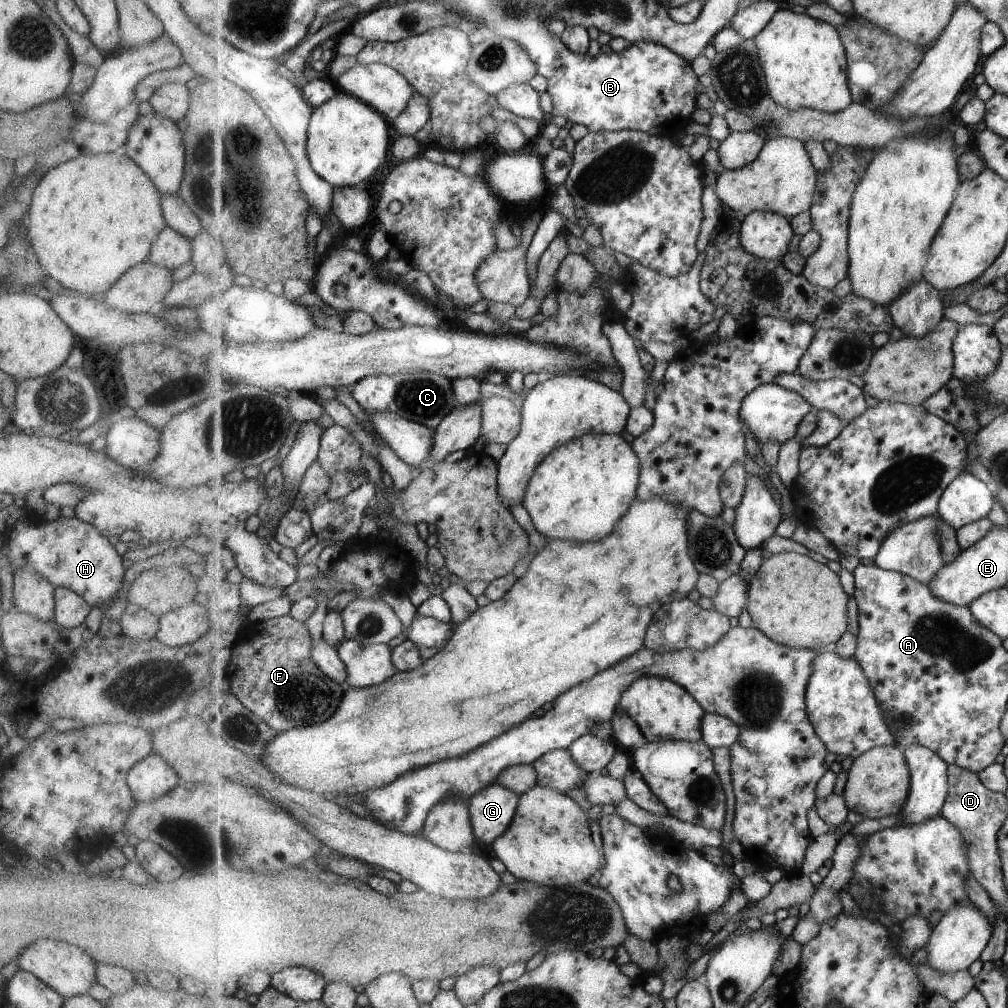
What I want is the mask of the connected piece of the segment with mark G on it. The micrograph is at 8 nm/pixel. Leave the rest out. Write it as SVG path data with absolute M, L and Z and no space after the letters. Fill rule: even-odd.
M497 782L490 784L483 791L479 791L475 796L472 796L470 799L470 813L476 839L483 844L492 845L495 839L499 839L504 832L508 831L519 805L520 794Z

